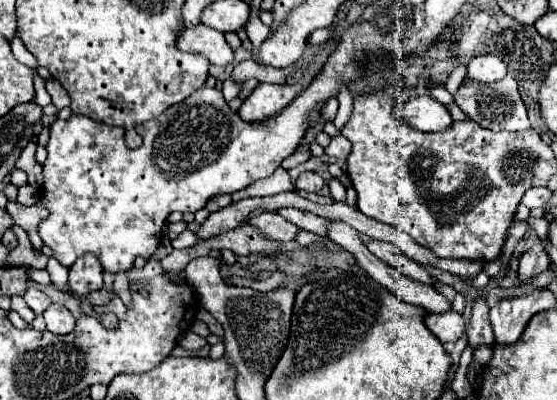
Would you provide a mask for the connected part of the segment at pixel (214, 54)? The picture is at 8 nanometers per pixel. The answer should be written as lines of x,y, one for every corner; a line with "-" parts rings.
207,25
185,27
177,39
177,47
187,53
205,55
213,65
225,67
233,61
233,49
227,45
225,35

